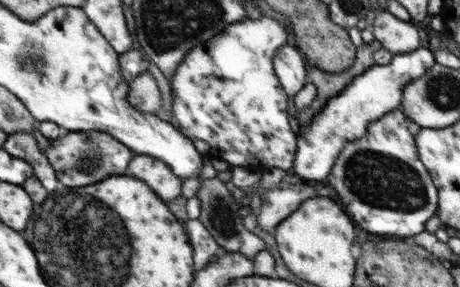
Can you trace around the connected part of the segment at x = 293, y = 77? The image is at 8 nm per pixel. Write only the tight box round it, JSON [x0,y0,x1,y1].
[273,43,308,95]

